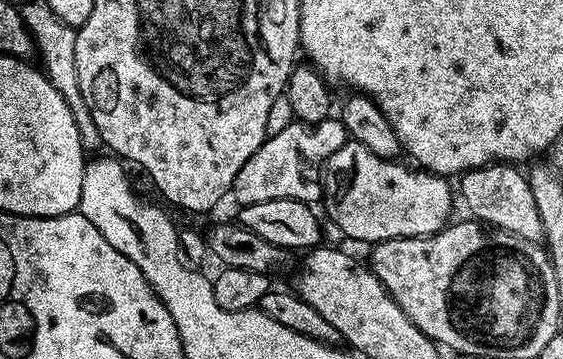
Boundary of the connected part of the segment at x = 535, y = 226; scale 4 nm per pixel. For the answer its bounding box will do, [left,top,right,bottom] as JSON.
[457,164,543,243]

